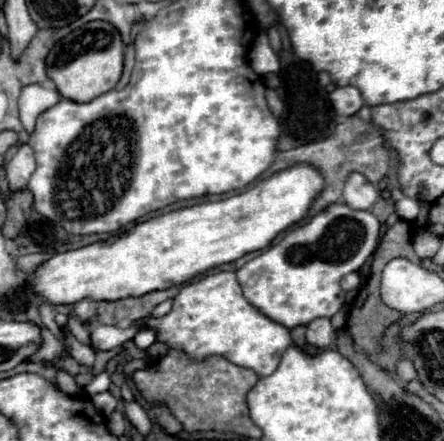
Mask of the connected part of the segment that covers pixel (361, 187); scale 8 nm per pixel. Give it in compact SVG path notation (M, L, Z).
M352 173L346 181L342 201L352 209L370 209L378 199L378 189L360 173Z

